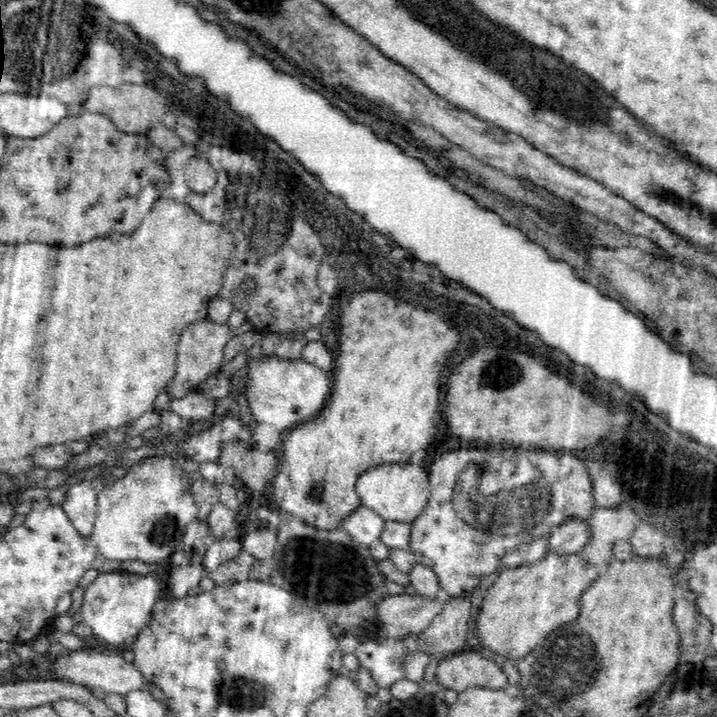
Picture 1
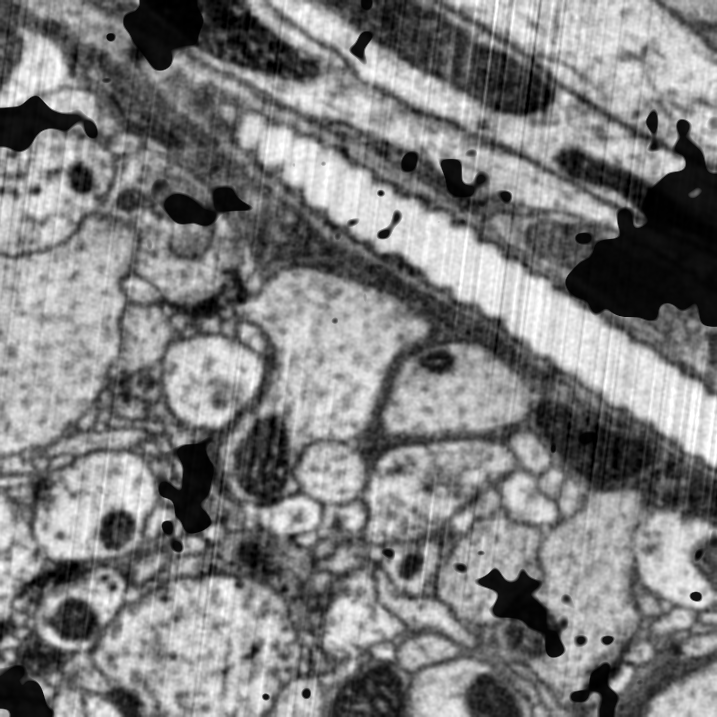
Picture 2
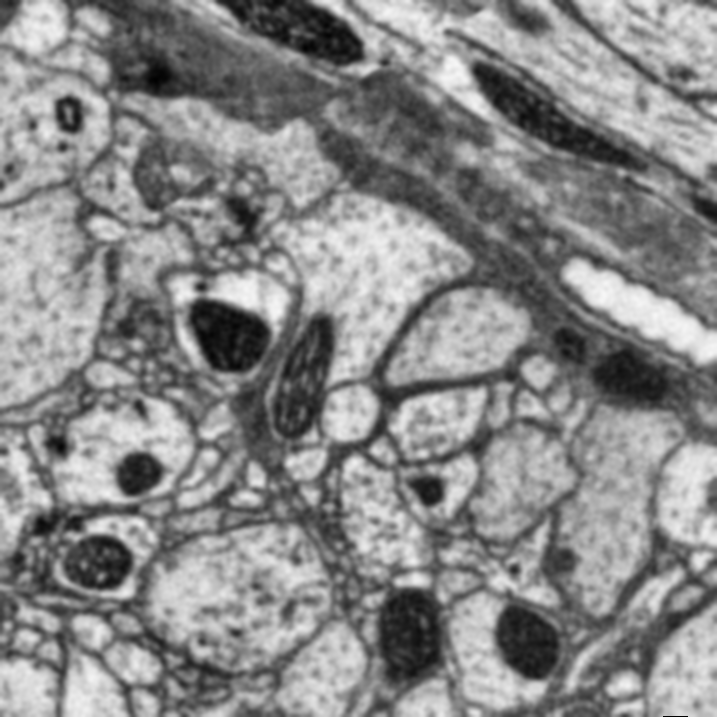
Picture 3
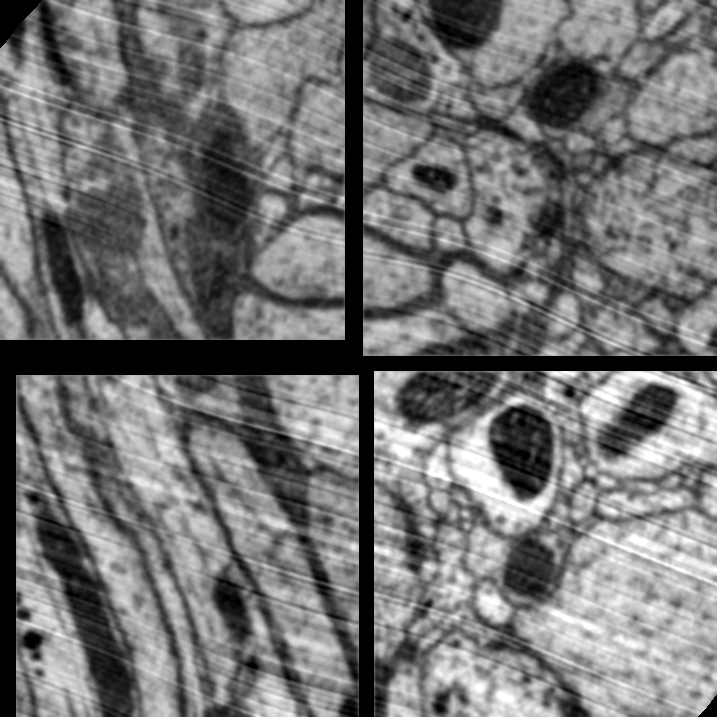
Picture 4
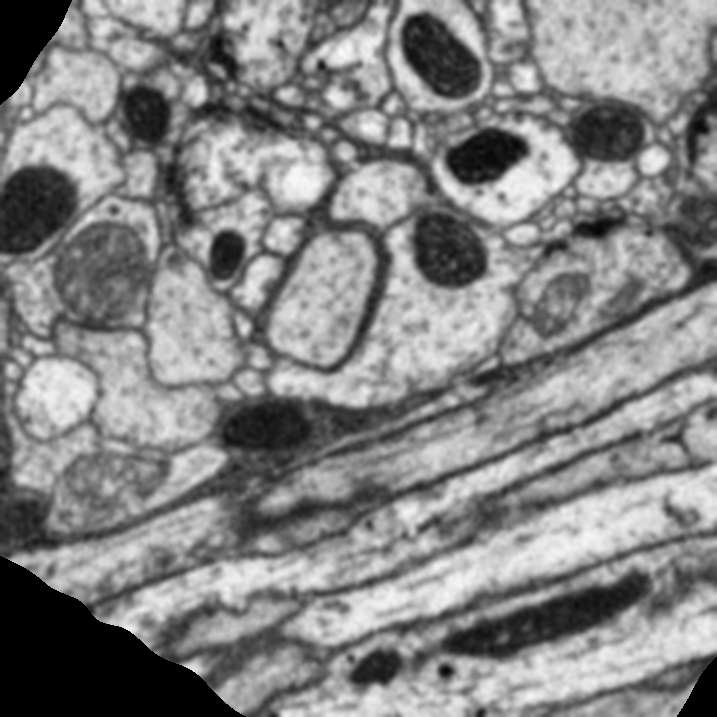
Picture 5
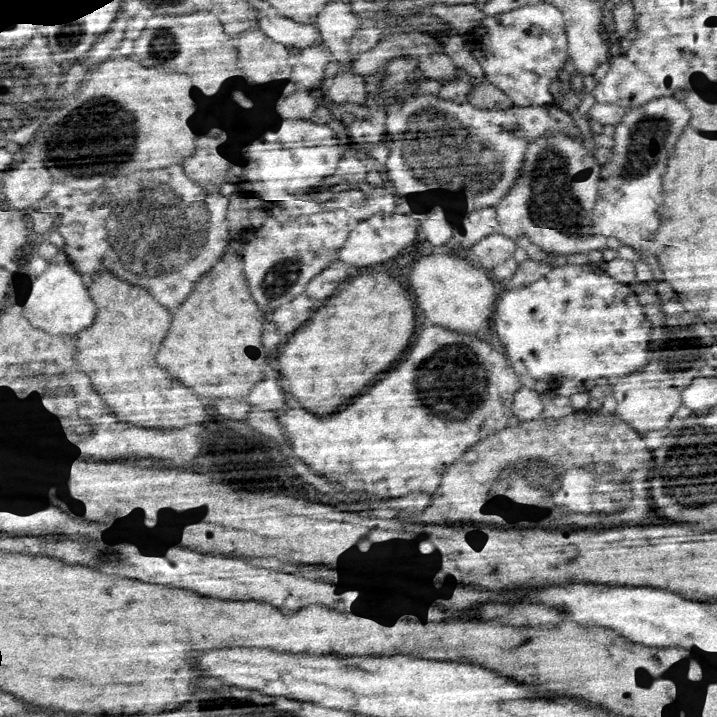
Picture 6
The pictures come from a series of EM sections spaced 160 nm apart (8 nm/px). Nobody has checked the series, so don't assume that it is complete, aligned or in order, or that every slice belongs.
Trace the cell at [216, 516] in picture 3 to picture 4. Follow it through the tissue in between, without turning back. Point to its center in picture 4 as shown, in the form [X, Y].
[655, 311]

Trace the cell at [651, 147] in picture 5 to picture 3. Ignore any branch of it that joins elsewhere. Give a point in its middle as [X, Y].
[106, 229]

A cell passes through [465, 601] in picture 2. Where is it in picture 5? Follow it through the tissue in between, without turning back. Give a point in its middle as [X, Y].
[188, 328]

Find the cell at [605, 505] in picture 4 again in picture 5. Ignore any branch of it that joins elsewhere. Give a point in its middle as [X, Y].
[522, 77]

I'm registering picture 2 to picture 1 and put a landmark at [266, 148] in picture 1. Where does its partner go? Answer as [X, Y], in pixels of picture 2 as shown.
[195, 142]

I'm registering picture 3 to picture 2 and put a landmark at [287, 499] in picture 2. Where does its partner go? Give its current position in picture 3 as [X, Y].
[317, 447]

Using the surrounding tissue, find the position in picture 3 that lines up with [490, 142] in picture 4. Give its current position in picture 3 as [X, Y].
[425, 543]

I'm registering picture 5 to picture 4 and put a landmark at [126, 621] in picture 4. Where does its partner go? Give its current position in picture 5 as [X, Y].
[664, 541]

